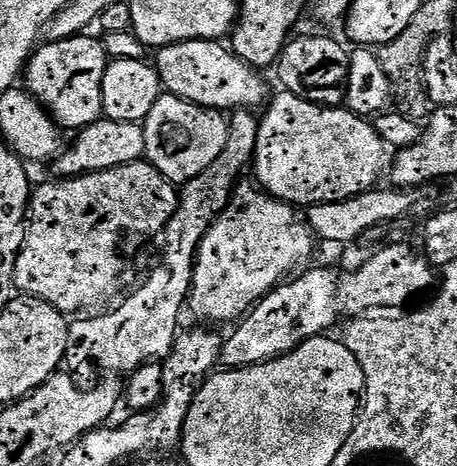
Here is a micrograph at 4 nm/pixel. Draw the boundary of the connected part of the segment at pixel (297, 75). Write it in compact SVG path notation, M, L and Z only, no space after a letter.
M296 36L290 39L281 51L281 58L275 65L275 73L281 79L280 87L312 104L322 104L325 108L340 108L345 104L345 93L349 83L350 49L344 48L329 36Z

